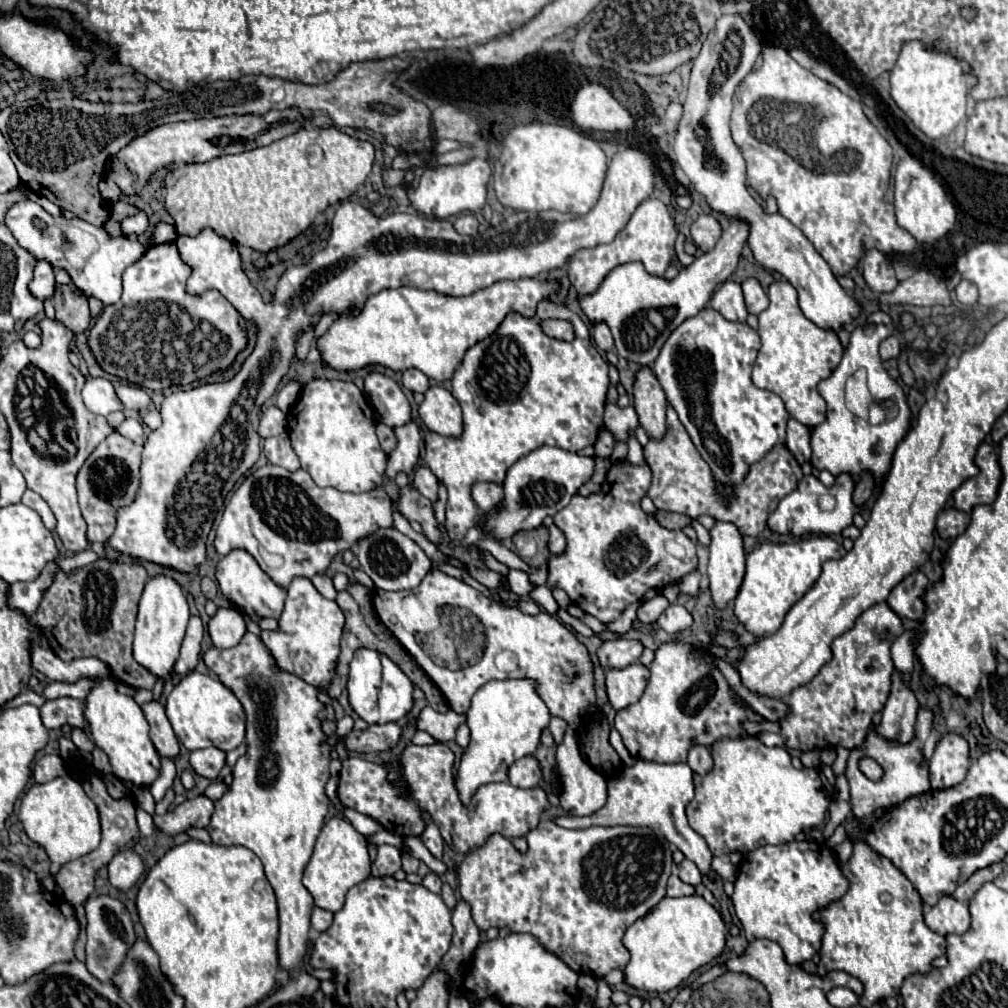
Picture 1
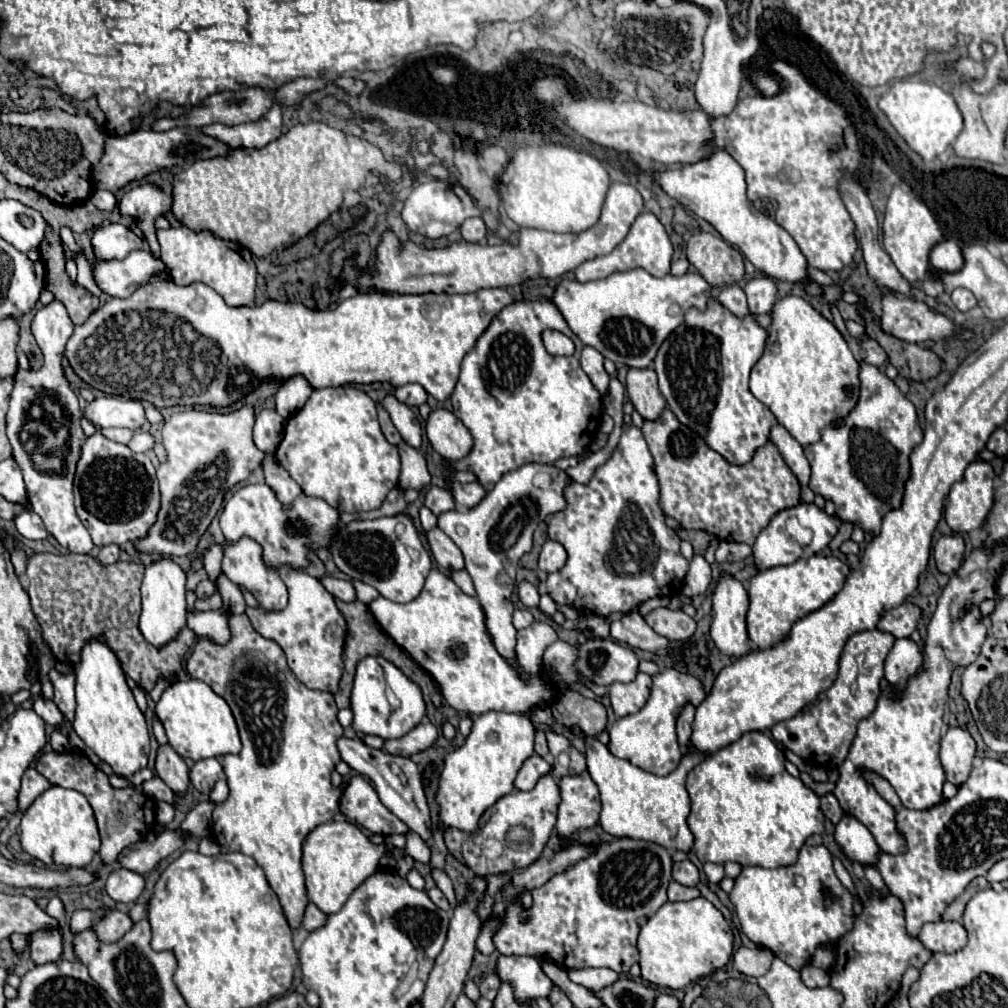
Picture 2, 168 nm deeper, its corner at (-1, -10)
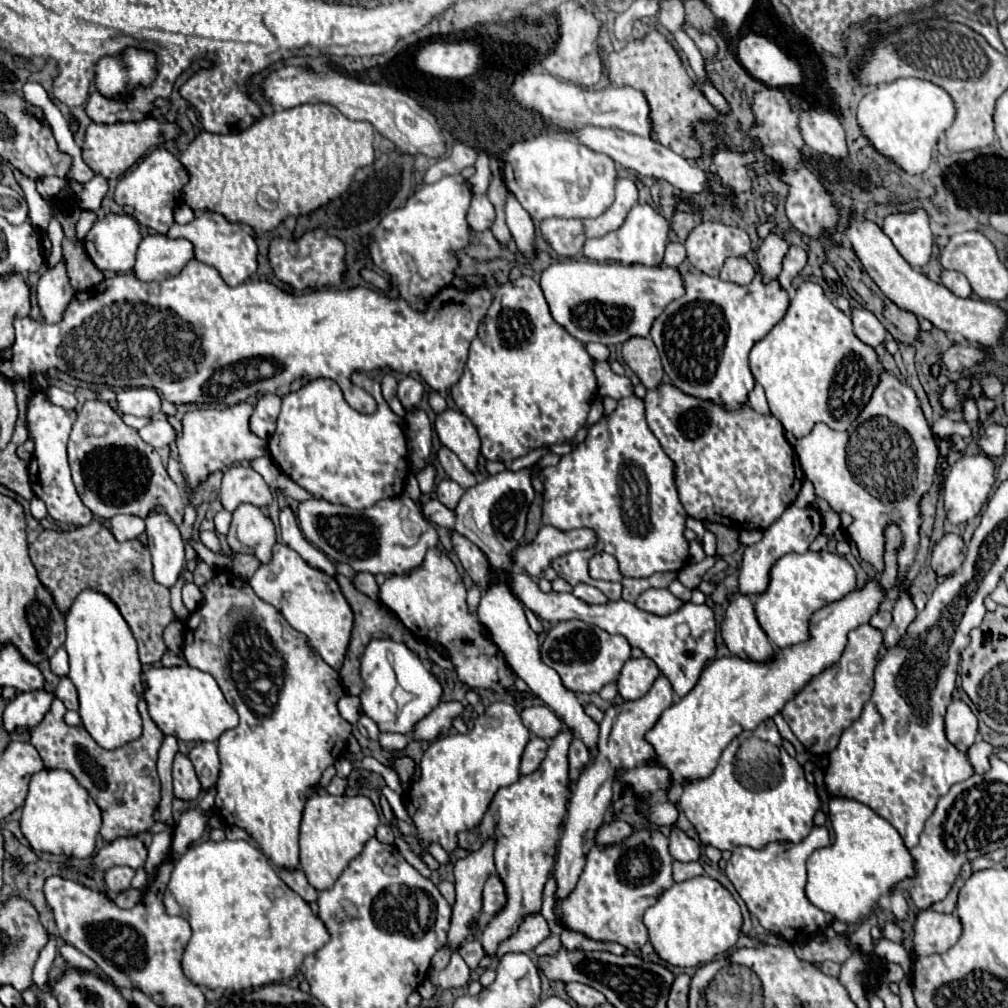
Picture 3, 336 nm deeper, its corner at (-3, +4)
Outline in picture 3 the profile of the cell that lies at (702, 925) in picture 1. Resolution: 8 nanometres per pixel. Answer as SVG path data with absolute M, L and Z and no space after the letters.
M702 874L702 876L690 878L690 880L678 882L670 890L666 890L658 898L658 902L644 912L644 924L650 930L650 942L654 944L658 956L674 966L686 968L686 966L700 966L700 964L712 962L716 956L732 950L740 936L742 912L740 912L738 902L734 900L734 896L718 880Z

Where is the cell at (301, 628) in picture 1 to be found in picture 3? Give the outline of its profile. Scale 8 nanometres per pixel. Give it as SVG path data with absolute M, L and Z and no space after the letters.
M276 544L272 550L272 560L256 570L250 578L250 586L264 602L280 610L294 630L308 636L310 644L328 666L334 670L342 666L350 642L352 610L334 576L308 566L294 550L288 550L288 546Z

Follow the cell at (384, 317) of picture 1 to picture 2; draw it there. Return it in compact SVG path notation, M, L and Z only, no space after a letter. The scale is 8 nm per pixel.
M156 274L152 276L146 284L138 286L134 294L126 300L120 298L110 298L104 306L100 306L84 324L76 326L74 336L70 338L66 346L66 358L70 360L72 368L78 372L78 376L92 388L106 392L106 394L118 394L124 398L134 398L134 400L148 400L156 408L166 408L166 406L194 406L194 404L212 404L212 406L228 406L236 400L240 400L246 392L250 392L262 378L274 376L288 380L294 374L304 374L306 380L310 382L312 388L322 388L322 386L344 386L344 384L372 384L372 382L390 382L392 386L402 386L408 382L418 382L426 388L430 396L436 400L444 400L452 394L458 374L460 374L460 364L462 358L474 348L478 338L484 334L484 330L490 326L494 316L508 304L514 304L514 298L506 288L488 288L488 290L478 290L474 294L422 294L422 296L402 296L402 294L380 294L380 292L366 292L366 294L356 294L354 298L344 300L338 304L334 310L308 310L302 304L280 304L280 302L266 302L262 306L252 306L252 308L230 308L224 298L214 292L210 286L176 286L166 274Z

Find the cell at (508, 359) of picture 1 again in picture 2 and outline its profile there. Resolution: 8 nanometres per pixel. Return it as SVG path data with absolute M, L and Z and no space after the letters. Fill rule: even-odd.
M520 300L506 306L462 362L462 372L450 398L452 412L468 430L472 428L474 446L462 460L444 462L446 468L468 470L490 490L506 472L522 464L534 460L554 464L560 458L582 454L592 440L586 436L594 436L598 428L596 404L598 418L602 416L602 394L580 366L582 346L584 344L568 328L564 316L552 302ZM546 328L570 336L576 344L576 352L572 356L548 354L540 340ZM484 384L488 384L488 390ZM504 410L508 410L510 418Z

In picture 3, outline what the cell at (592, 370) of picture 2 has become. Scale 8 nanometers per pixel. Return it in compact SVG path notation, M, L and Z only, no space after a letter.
M596 362L594 372L596 372L596 378L598 378L600 396L610 396L614 400L620 400L620 398L624 398L624 396L634 392L634 386L632 386L630 378L614 374L610 370L608 362Z

